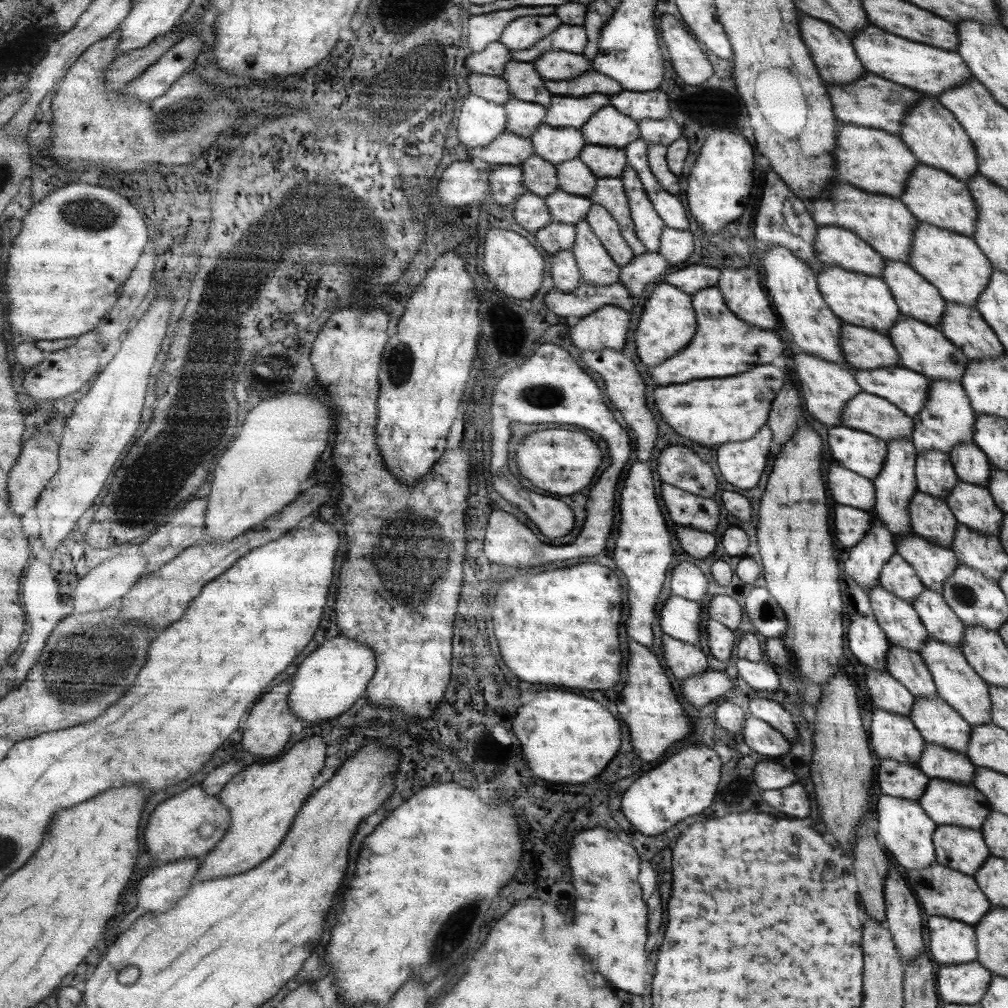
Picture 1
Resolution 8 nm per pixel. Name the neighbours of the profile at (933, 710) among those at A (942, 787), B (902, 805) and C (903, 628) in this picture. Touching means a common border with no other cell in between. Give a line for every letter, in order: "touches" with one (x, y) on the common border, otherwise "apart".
A: apart
B: apart
C: apart

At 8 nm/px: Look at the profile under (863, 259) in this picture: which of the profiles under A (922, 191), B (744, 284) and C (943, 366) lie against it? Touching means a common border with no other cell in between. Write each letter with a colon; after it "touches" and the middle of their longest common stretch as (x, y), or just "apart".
A: apart
B: apart
C: apart

